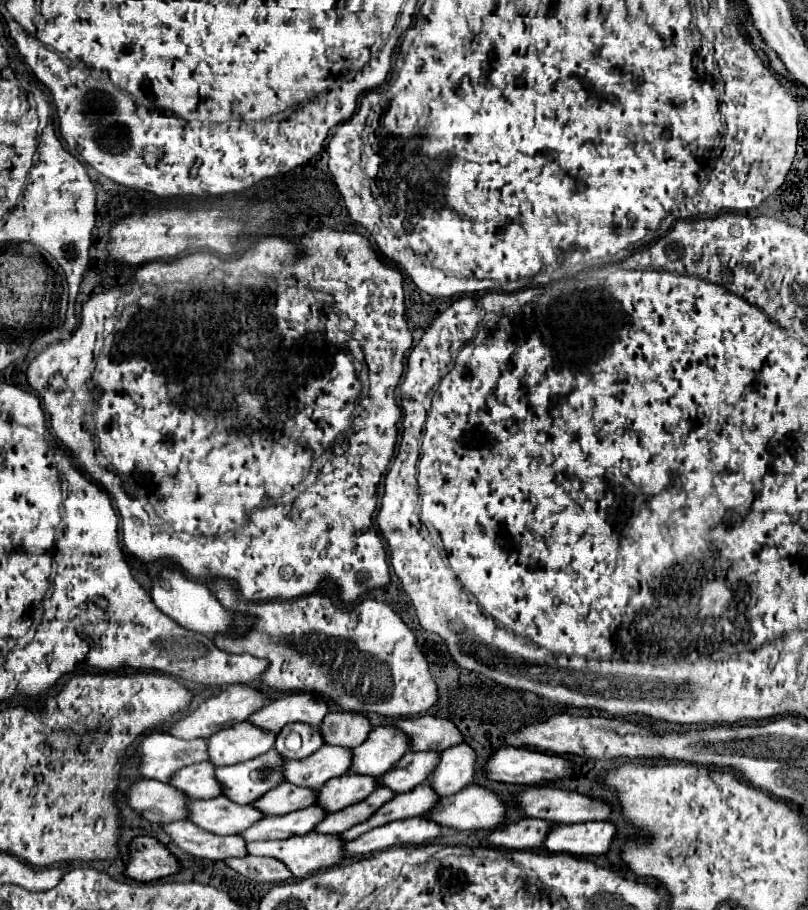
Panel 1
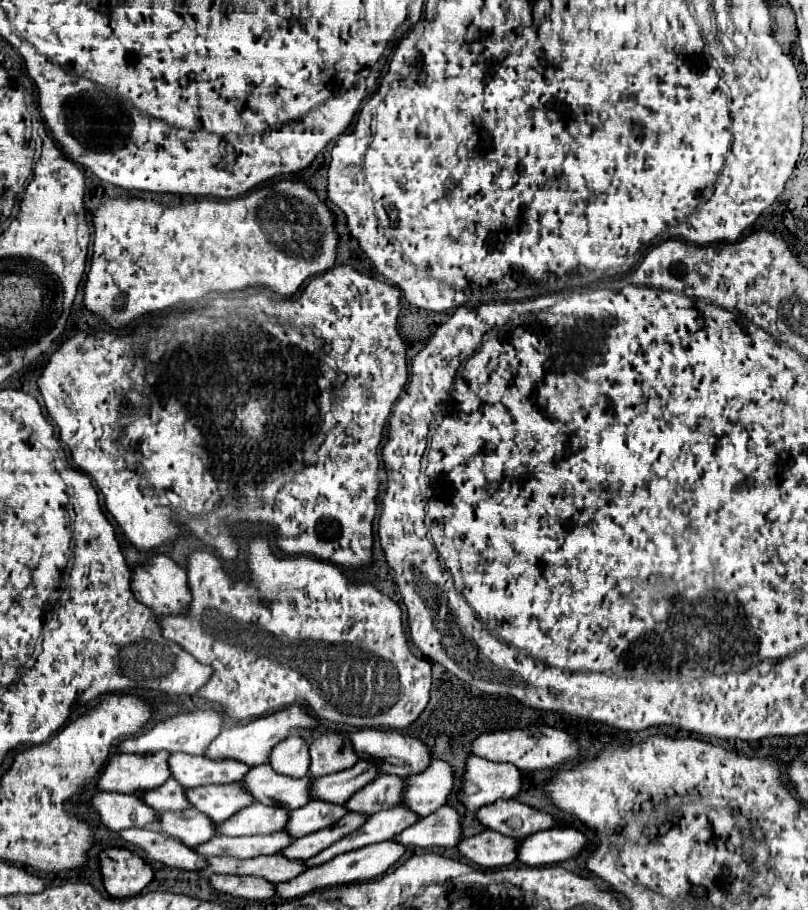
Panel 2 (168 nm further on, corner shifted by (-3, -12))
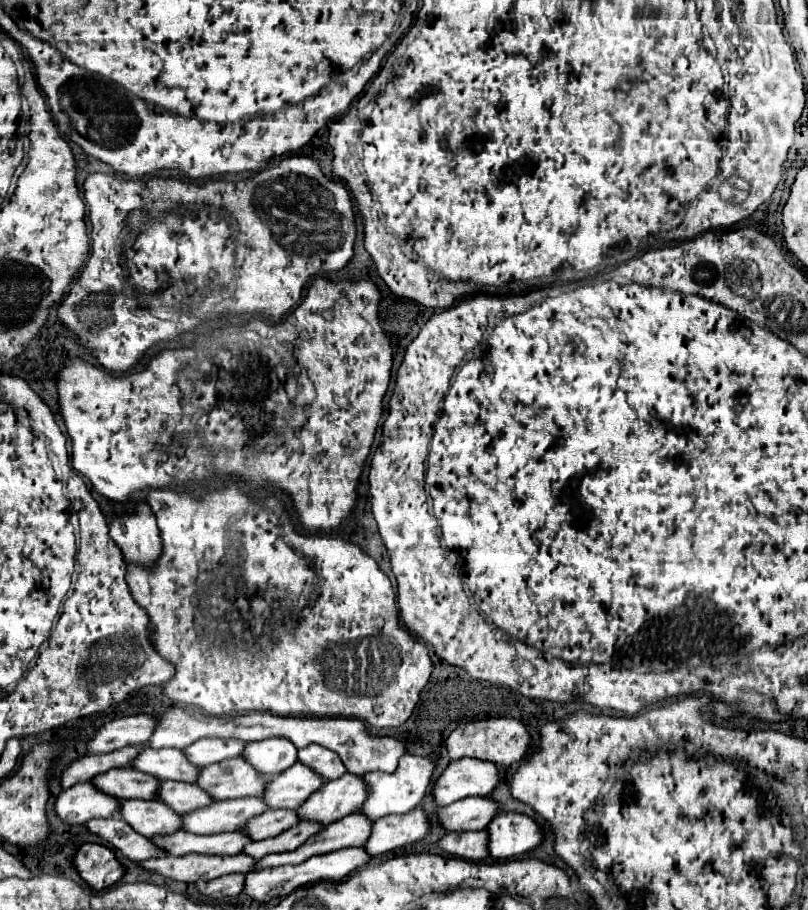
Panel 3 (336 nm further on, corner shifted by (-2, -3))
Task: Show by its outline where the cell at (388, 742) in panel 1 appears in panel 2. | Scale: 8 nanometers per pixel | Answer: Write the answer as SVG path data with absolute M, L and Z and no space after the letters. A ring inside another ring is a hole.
M357 761L351 769L345 769L343 773L331 773L313 779L311 799L345 805L347 797L357 793L363 785L371 783L375 777L379 777L379 771L375 769L373 761Z

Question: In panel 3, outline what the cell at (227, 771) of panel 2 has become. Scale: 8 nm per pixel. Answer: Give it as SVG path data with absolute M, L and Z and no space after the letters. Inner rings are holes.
M144 748L132 762L130 768L156 776L158 780L180 780L192 782L198 778L200 768L190 764L182 750L178 748Z

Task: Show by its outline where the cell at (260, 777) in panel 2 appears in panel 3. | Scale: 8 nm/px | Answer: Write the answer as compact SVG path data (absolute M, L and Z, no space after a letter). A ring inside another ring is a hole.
M240 756L210 764L200 770L196 784L214 800L232 800L242 796L262 796L268 778L254 772Z

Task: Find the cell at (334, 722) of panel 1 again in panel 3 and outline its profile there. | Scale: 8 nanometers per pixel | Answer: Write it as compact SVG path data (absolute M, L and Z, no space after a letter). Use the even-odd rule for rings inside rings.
M310 744L302 750L298 750L298 762L312 768L326 782L336 780L342 774L346 774L346 768L344 768L342 760L334 752L322 748L318 744Z

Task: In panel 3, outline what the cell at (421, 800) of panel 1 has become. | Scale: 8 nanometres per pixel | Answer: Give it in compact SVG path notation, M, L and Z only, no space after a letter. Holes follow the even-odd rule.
M350 814L342 820L336 820L334 824L326 826L324 830L316 832L314 836L310 836L310 840L306 840L306 844L302 844L294 852L264 856L262 860L258 860L258 868L254 868L254 870L262 870L262 868L270 868L270 866L272 868L284 866L284 864L302 864L304 860L308 860L310 856L316 856L316 854L334 852L334 850L342 850L342 848L350 848L350 846L364 846L370 836L370 828L372 828L372 822L366 820L366 816Z

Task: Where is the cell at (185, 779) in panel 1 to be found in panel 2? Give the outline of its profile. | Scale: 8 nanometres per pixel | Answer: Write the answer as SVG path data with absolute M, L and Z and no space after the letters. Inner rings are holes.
M175 779L163 783L161 787L157 787L153 791L141 793L141 799L159 813L163 813L163 811L181 811L181 809L191 807L191 805L187 805L183 785L179 785Z

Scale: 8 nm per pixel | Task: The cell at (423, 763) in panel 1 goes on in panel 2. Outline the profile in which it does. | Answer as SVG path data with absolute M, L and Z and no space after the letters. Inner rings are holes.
M379 775L375 781L357 791L345 805L349 811L373 815L381 809L391 809L399 805L399 797L403 797L403 777Z

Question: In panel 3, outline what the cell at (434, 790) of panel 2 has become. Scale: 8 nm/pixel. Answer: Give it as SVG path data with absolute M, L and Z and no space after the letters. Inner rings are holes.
M404 754L402 760L398 762L396 772L386 774L386 772L366 772L362 774L362 778L366 780L366 788L368 788L368 796L366 796L366 804L362 804L362 808L358 810L358 814L364 814L370 822L374 822L376 818L388 816L388 814L406 814L410 810L414 810L424 794L430 788L430 776L434 772L434 762L422 756L412 756L412 754Z

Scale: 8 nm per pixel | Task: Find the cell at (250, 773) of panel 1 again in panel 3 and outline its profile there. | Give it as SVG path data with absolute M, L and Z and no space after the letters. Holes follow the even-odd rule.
M162 782L158 788L158 800L174 808L174 812L186 814L196 808L204 808L212 804L208 792L202 792L196 784L182 784L182 782Z

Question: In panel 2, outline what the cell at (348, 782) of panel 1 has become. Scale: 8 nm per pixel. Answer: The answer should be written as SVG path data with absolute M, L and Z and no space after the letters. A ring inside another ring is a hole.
M309 801L305 807L291 811L285 831L291 833L291 837L299 839L307 833L325 829L327 825L335 825L335 821L339 821L345 813L347 809L343 809L343 805L327 805L327 801Z

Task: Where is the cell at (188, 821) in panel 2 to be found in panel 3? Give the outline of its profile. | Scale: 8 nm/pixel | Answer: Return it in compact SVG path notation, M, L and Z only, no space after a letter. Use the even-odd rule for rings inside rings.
M122 800L120 818L146 838L180 830L180 816L160 800Z

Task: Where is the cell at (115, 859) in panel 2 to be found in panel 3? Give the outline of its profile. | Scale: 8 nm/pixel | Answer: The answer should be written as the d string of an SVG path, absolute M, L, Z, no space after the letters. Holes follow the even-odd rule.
M82 844L76 850L72 864L92 890L110 888L124 874L124 866L116 860L114 852L100 844Z

